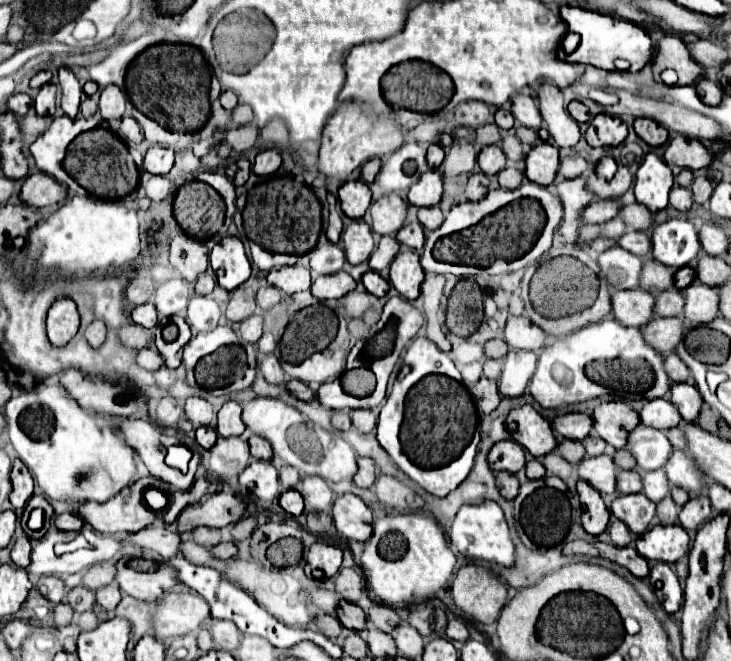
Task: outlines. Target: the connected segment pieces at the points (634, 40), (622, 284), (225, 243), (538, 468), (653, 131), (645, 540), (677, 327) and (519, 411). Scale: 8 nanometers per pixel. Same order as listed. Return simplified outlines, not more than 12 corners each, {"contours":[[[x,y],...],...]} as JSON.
{"contours":[[[561,6],[581,36],[559,60],[637,72],[653,58],[651,38],[629,20]],[[621,246],[599,256],[615,290],[637,288],[643,260]],[[227,236],[211,250],[211,268],[225,290],[251,276],[243,242]],[[535,458],[525,464],[527,478],[543,478],[543,464]],[[637,118],[635,132],[649,146],[661,146],[667,130],[651,118]],[[679,524],[653,526],[637,538],[647,560],[677,562],[689,548]],[[653,318],[645,342],[669,354],[685,336],[681,318]],[[531,404],[513,408],[513,440],[535,458],[557,446],[551,424]]]}

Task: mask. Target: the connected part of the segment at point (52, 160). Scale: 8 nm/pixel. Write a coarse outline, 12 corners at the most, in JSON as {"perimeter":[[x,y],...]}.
{"perimeter":[[55,118],[29,152],[35,166],[79,196],[81,188],[65,170],[69,142],[95,126],[91,118]]}

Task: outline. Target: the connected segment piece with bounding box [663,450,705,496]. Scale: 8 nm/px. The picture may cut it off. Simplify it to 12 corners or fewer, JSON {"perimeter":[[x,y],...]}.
{"perimeter":[[673,450],[663,466],[675,486],[695,496],[703,474],[685,450]]}

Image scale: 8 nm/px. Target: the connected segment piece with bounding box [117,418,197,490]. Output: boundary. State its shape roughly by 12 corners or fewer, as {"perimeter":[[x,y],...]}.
{"perimeter":[[123,418],[117,432],[151,476],[177,490],[193,486],[197,466],[181,474],[163,462],[175,440],[159,426]]}

